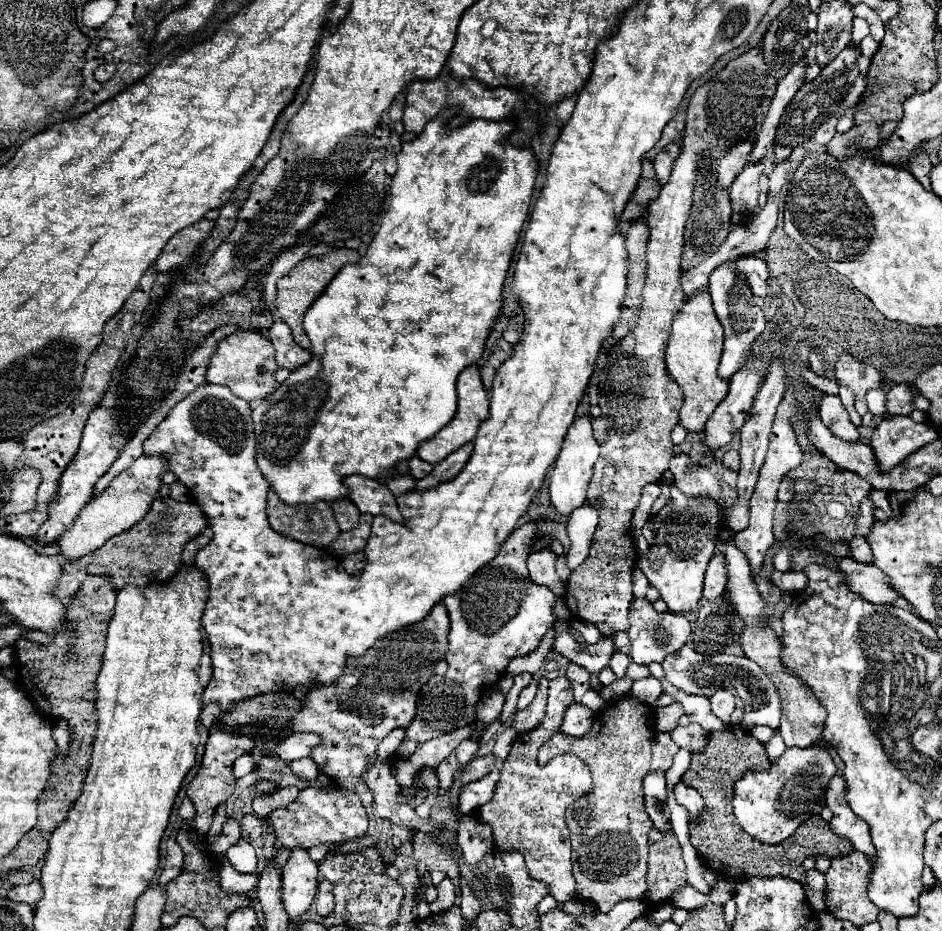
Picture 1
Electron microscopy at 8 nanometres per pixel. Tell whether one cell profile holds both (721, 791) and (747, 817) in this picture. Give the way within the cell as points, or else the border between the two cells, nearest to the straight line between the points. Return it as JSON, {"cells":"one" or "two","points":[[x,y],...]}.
{"cells":"two","points":[[758,772],[747,772],[741,779],[736,781],[732,801],[733,812],[739,826],[750,837],[765,844],[777,844]]}

